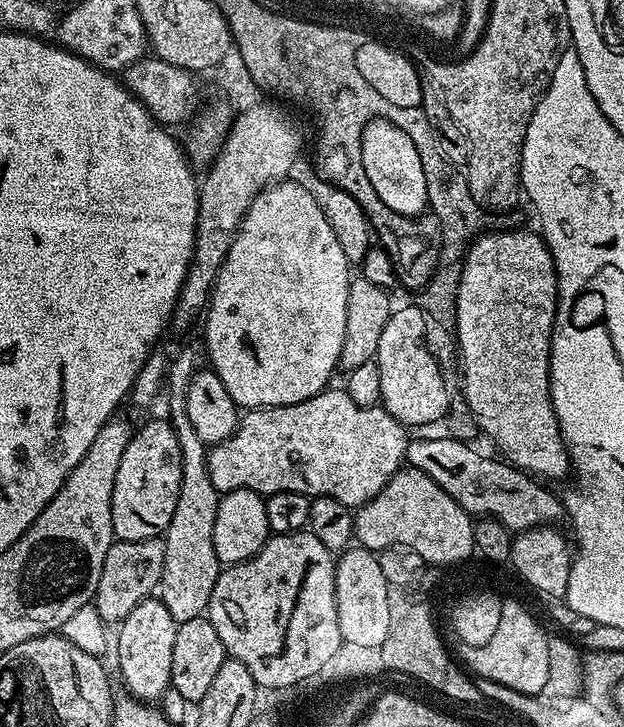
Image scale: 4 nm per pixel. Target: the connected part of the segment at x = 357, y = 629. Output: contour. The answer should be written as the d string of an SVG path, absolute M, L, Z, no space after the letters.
M349 546L336 560L336 603L340 610L340 634L345 641L359 646L378 646L390 634L393 616L388 594L390 583L383 576L380 557L359 546Z

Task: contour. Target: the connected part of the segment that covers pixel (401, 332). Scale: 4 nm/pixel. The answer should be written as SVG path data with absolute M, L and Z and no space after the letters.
M397 307L386 322L386 330L382 330L376 351L375 362L382 377L380 404L399 424L412 430L435 420L443 421L449 407L450 390L444 385L446 376L425 344L426 334L425 316L420 308Z

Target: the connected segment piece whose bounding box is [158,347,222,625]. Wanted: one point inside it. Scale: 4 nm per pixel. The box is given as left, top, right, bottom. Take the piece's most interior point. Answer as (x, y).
(191, 567)

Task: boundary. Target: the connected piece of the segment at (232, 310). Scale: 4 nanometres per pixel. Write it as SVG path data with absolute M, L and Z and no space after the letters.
M285 178L275 184L269 184L268 187L262 189L254 198L254 202L250 206L250 210L246 210L246 214L240 223L240 229L236 231L234 242L230 246L230 250L226 254L226 258L220 267L220 273L216 276L216 287L212 289L208 298L208 307L203 313L204 316L204 344L202 343L203 351L206 353L206 360L210 363L211 371L218 374L218 378L222 378L222 386L226 386L226 391L229 392L230 398L234 398L237 406L244 410L254 408L273 408L274 406L290 406L294 402L306 402L306 398L314 398L319 392L323 392L329 387L331 378L335 372L338 372L340 363L340 355L342 354L342 338L346 338L346 298L348 297L348 282L350 279L350 265L346 254L342 254L342 246L338 246L338 238L334 238L334 230L330 230L330 222L326 222L326 214L324 213L324 205L304 184L295 184L295 179Z

